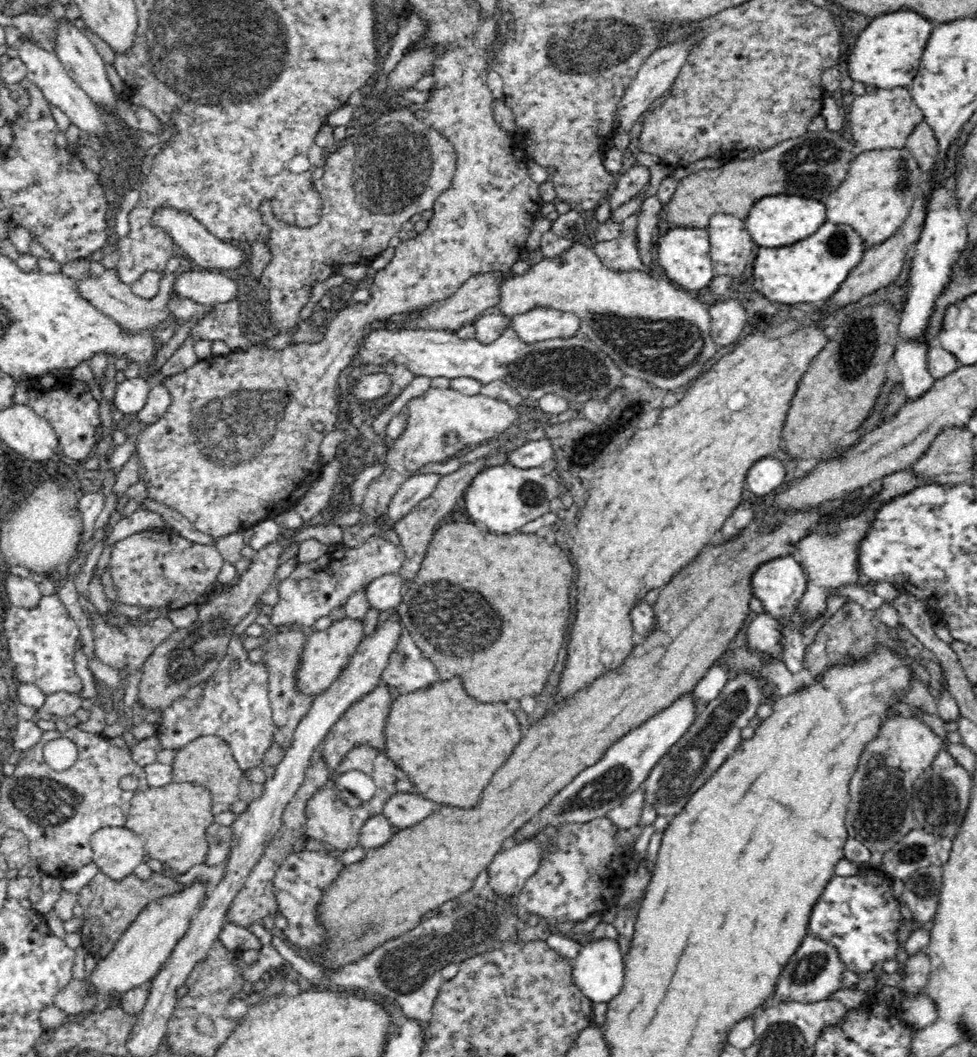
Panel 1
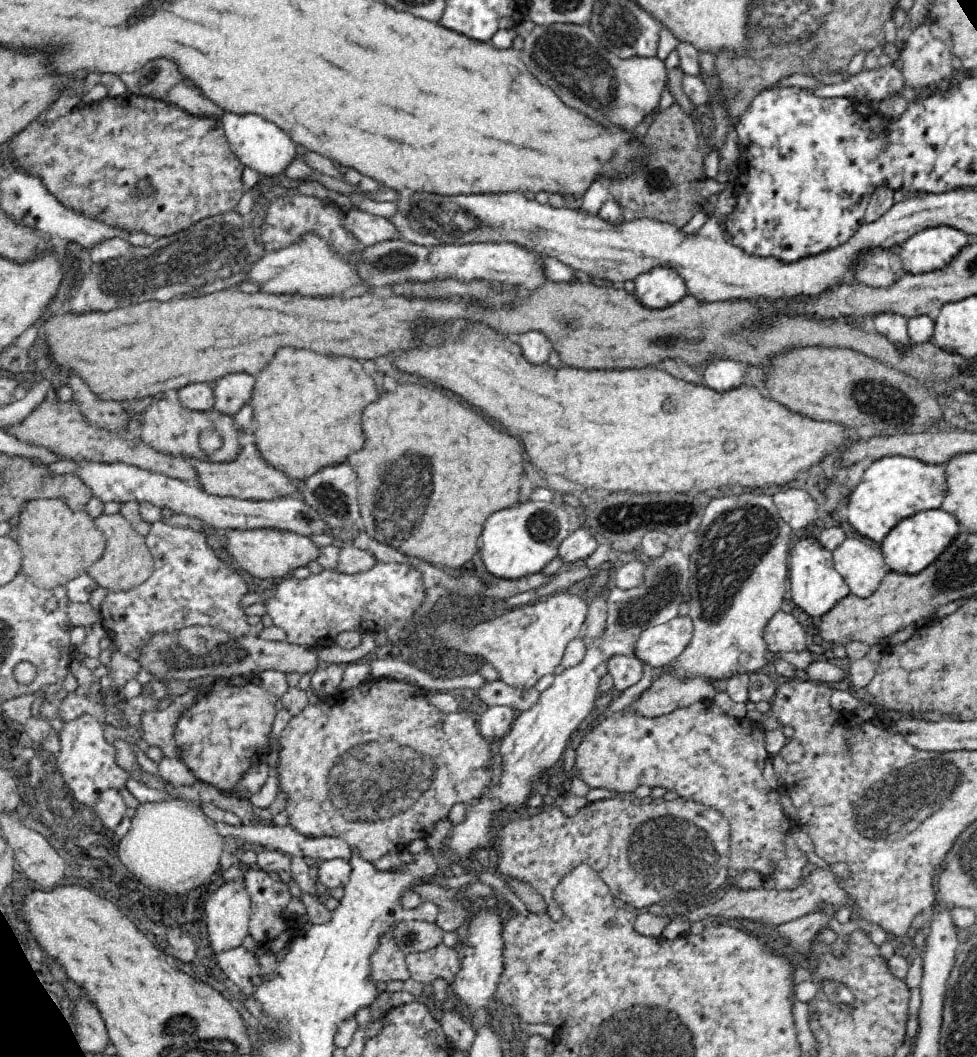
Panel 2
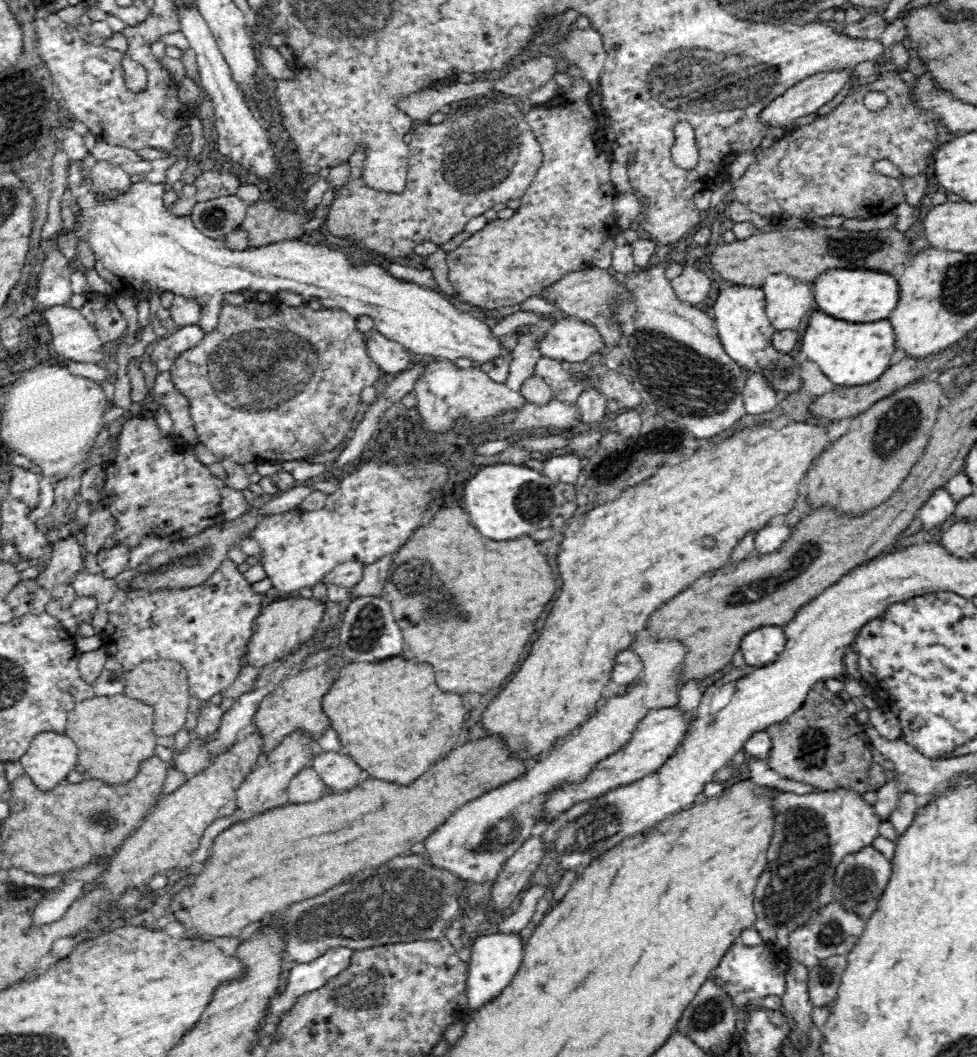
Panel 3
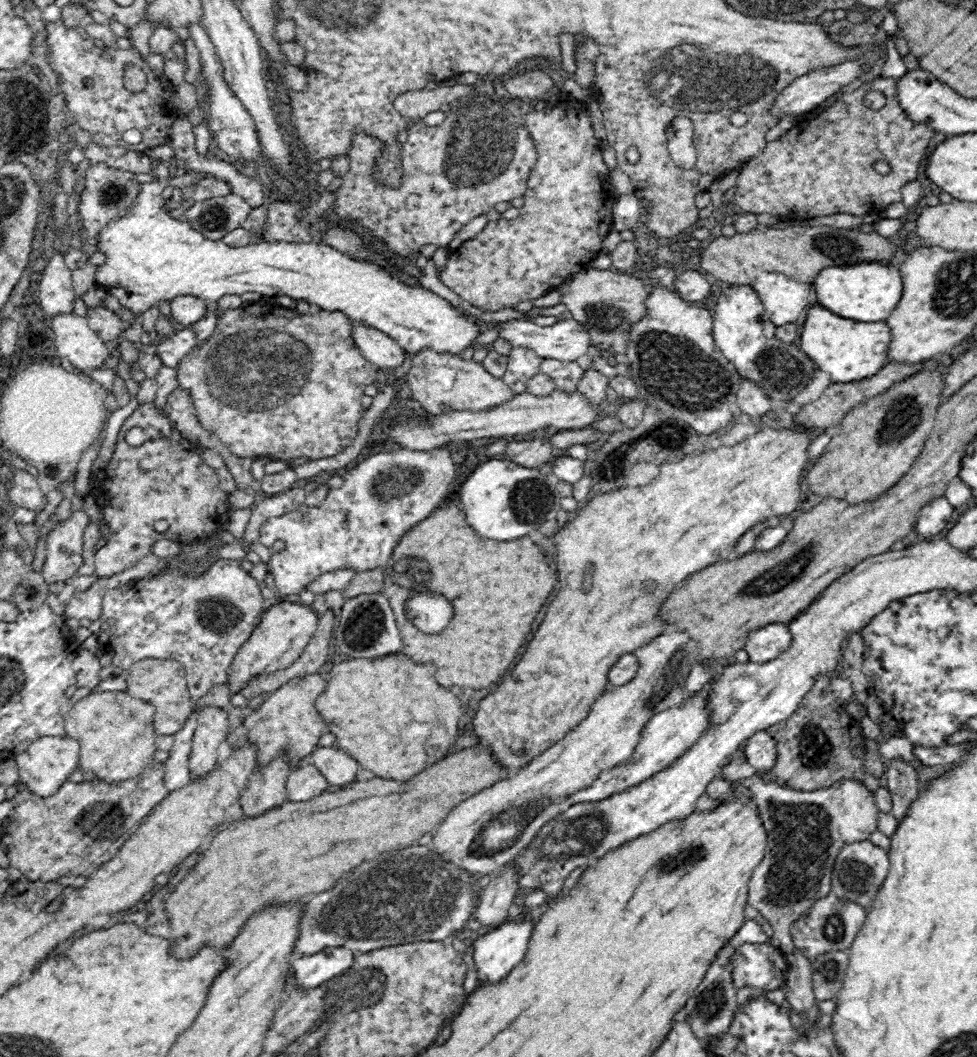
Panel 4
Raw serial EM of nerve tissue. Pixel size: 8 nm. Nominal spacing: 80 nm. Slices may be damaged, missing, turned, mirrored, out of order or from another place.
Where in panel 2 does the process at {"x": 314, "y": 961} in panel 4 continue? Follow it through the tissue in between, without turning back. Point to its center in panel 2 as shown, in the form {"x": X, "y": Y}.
{"x": 27, "y": 198}

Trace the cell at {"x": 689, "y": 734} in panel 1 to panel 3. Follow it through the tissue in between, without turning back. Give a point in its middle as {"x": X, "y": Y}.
{"x": 747, "y": 700}

